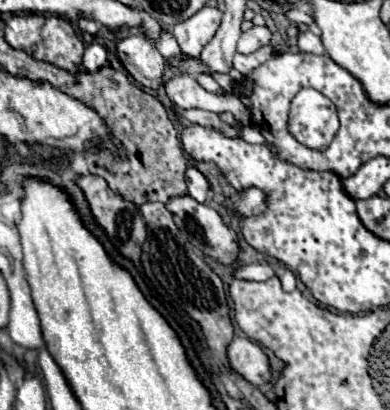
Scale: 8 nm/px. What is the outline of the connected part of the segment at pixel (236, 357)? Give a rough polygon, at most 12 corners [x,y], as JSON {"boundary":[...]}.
{"boundary":[[250,338],[228,346],[232,368],[254,386],[272,380],[268,356]]}

